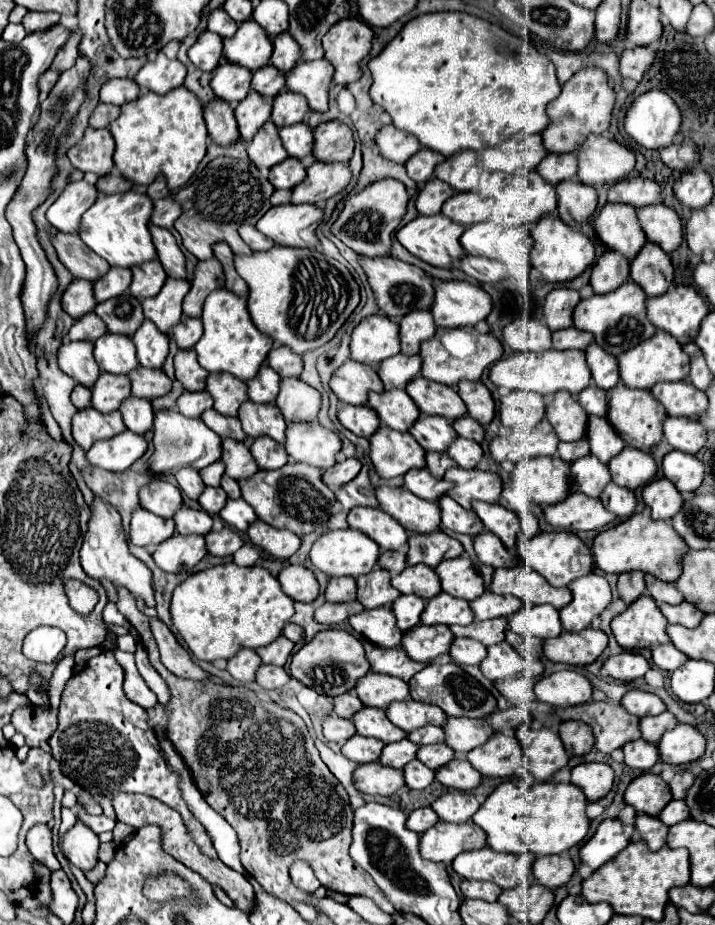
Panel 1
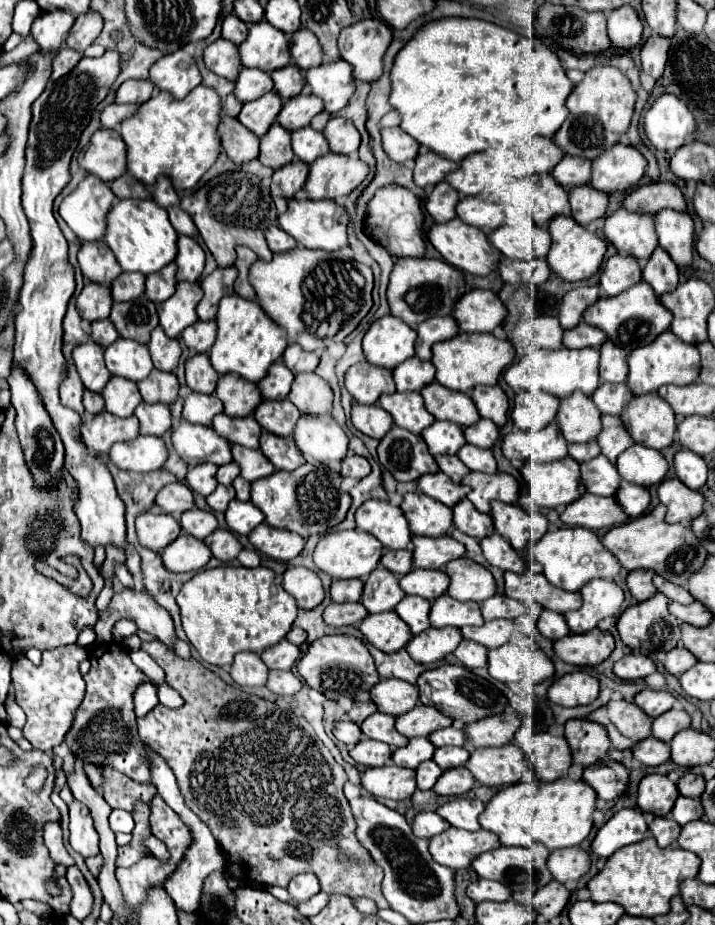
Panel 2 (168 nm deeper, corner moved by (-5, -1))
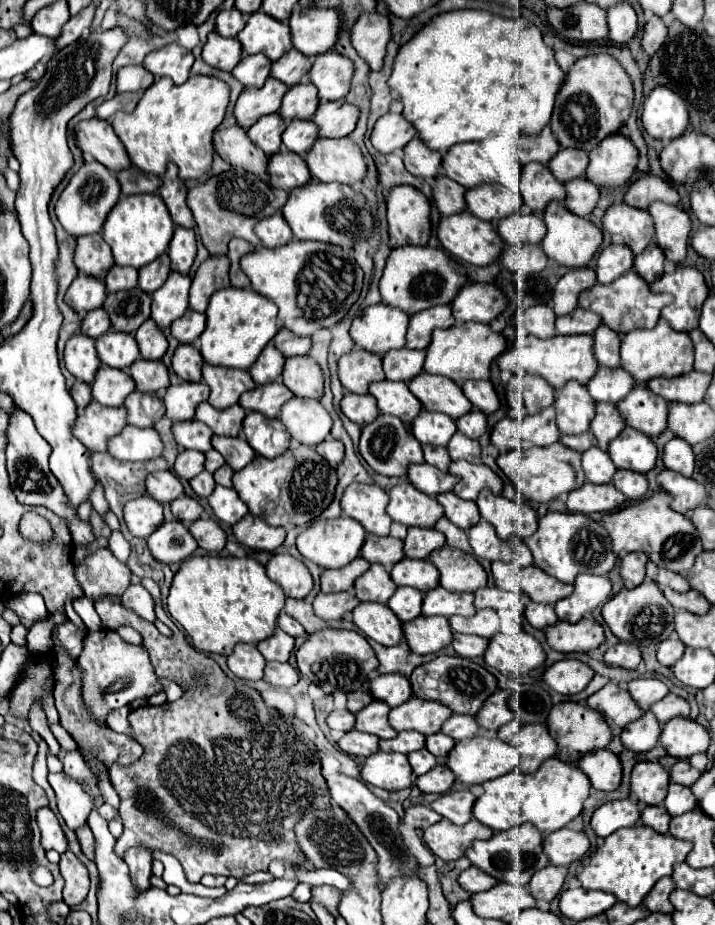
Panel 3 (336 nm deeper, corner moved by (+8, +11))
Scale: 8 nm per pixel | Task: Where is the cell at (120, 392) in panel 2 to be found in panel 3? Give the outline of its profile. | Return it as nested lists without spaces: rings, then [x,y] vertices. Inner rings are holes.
[[[101,366],[95,374],[93,400],[103,406],[123,406],[123,400],[135,390],[133,378],[125,370],[113,370],[109,366]]]

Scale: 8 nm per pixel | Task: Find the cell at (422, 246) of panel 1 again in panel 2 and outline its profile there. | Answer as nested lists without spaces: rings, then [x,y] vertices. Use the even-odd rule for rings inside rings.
[[[456,218],[446,224],[436,224],[428,232],[428,238],[448,264],[474,276],[488,276],[502,258],[490,248],[488,234]]]

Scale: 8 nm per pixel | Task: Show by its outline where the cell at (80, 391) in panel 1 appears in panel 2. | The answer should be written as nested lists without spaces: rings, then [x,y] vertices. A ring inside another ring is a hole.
[[[86,390],[86,392],[84,392],[84,408],[86,408],[86,412],[90,412],[90,414],[100,414],[100,412],[104,410],[104,400],[102,400],[102,396],[96,394],[96,392]]]

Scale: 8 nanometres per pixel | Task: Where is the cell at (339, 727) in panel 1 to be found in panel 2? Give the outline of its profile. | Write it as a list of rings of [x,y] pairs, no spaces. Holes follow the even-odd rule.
[[[344,718],[344,720],[340,720],[340,722],[334,726],[334,736],[336,736],[340,742],[344,742],[344,744],[354,746],[354,744],[360,742],[362,730],[360,730],[358,724],[354,724],[352,720]]]

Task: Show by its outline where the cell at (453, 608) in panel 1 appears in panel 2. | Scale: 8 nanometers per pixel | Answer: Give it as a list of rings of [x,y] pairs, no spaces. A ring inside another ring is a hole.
[[[444,594],[442,598],[436,598],[432,602],[430,622],[432,622],[432,626],[438,626],[438,628],[442,628],[442,626],[462,628],[466,624],[482,626],[484,618],[482,618],[480,606],[476,602],[458,602],[452,596]]]

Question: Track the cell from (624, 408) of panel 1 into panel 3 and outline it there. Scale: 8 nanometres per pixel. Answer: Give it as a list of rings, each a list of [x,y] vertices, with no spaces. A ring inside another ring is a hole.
[[[635,386],[619,404],[623,422],[649,438],[659,436],[667,428],[669,404],[647,386]]]

